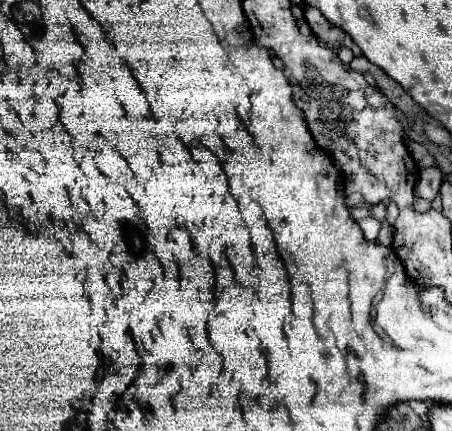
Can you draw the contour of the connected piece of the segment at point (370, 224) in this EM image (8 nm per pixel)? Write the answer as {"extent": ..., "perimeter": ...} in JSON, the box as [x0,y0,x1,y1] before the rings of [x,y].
{"extent":[356,216,380,240],"perimeter":[[[360,216],[356,224],[362,228],[366,240],[376,240],[378,230],[380,230],[380,222],[378,222],[378,220],[374,220],[374,218],[370,218],[370,216]]]}

